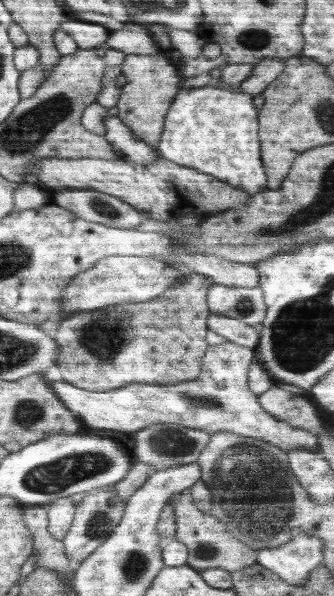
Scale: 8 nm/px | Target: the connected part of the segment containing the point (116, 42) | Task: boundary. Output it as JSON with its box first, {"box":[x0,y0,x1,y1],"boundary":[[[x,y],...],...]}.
{"box":[102,22,160,55],"boundary":[[[126,22],[122,28],[110,32],[108,39],[102,45],[105,50],[113,49],[128,54],[154,55],[160,52],[156,42],[152,40],[146,26]]]}

